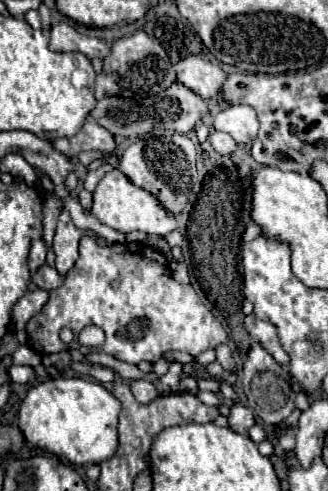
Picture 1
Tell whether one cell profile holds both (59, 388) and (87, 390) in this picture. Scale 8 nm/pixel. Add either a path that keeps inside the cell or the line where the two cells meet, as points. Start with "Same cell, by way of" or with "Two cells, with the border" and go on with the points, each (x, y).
Same cell, by way of (70, 386)

